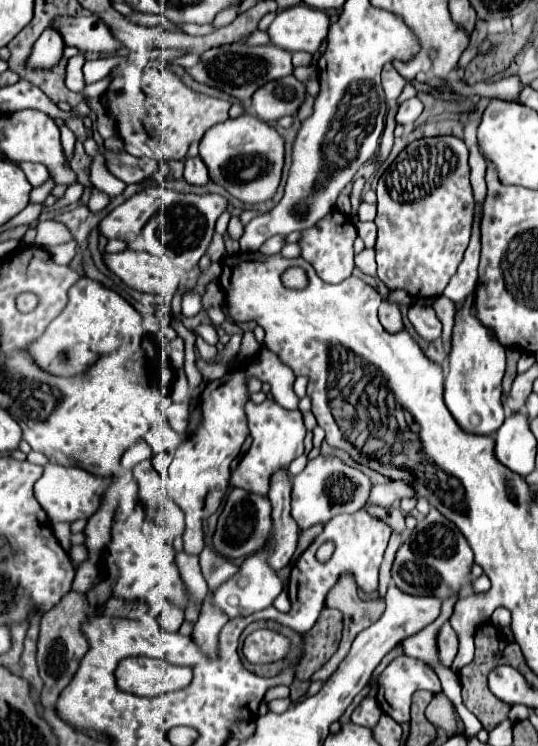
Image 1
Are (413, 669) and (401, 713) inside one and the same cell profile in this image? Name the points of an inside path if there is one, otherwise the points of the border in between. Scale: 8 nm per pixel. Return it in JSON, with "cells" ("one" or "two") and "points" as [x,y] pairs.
{"cells":"one","points":[[405,691]]}

